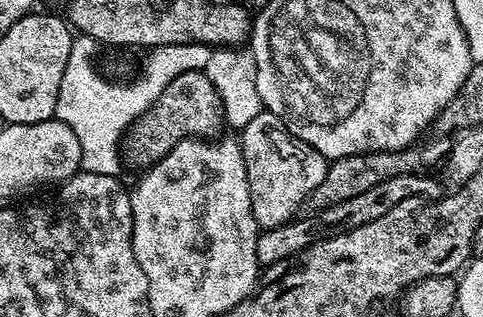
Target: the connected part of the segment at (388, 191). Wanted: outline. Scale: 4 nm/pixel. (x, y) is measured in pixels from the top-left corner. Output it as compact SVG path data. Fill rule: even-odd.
M419 173L398 175L389 181L381 181L381 185L373 185L365 193L357 193L357 197L349 197L349 201L341 201L332 207L322 208L318 213L311 213L308 219L296 217L290 223L282 223L279 227L260 230L257 237L257 261L261 265L270 265L277 261L285 261L298 251L304 251L322 239L345 233L357 225L365 225L369 221L377 221L377 217L385 217L393 205L405 201L405 197L420 196L428 201L438 199L441 195L439 183L435 179L422 179Z

